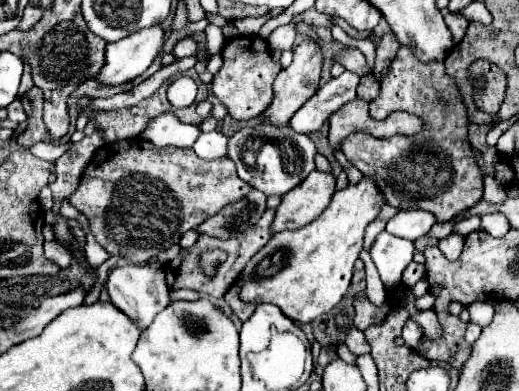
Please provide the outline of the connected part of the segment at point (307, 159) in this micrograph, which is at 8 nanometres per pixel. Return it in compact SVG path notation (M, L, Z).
M252 126L238 130L228 140L228 158L234 160L238 176L252 188L264 192L266 196L284 196L296 188L314 170L316 146L310 136L296 134L290 126Z

